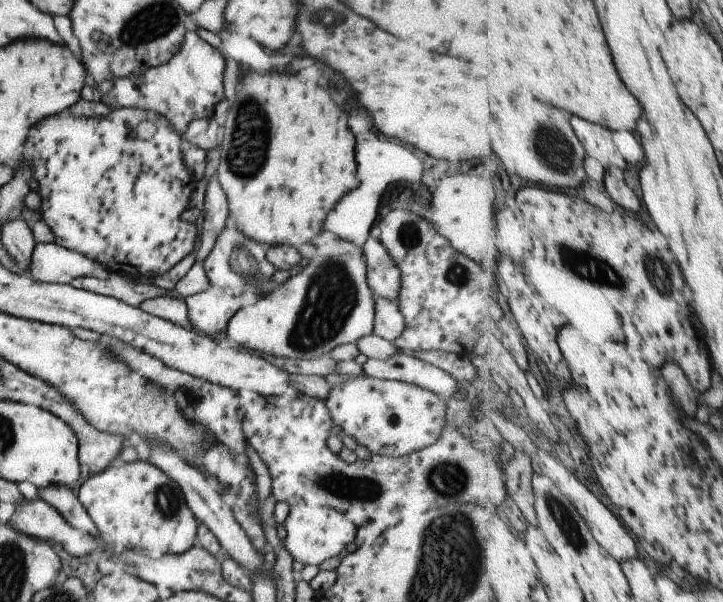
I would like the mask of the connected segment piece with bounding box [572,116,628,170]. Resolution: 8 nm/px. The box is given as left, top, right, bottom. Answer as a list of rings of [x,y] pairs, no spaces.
[[[580,116],[572,118],[572,126],[579,133],[580,142],[583,146],[586,146],[586,153],[590,157],[596,158],[608,170],[611,167],[622,170],[628,168],[626,157],[620,152],[611,129],[601,124],[588,122]]]

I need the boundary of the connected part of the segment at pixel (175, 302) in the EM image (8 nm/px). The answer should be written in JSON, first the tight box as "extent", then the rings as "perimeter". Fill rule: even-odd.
{"extent":[139,295,196,332],"perimeter":[[[181,295],[174,296],[174,298],[172,296],[156,296],[156,298],[144,300],[139,307],[148,314],[153,314],[165,321],[172,322],[172,324],[196,332],[190,324],[190,318],[188,318],[185,298]]]}

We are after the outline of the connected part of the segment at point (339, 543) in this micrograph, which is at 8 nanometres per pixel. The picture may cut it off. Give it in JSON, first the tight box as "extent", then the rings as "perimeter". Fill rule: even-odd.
{"extent":[285,504,356,564],"perimeter":[[[290,504],[290,511],[285,519],[286,550],[290,552],[293,560],[308,564],[322,564],[328,558],[341,557],[348,551],[355,540],[356,524],[342,512],[320,504]]]}

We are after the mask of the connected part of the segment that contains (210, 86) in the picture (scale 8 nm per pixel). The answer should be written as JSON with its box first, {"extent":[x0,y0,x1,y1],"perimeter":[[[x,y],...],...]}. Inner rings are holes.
{"extent":[94,27,226,136],"perimeter":[[[188,27],[180,50],[166,64],[148,69],[141,77],[136,76],[124,84],[120,80],[114,86],[102,84],[100,88],[94,88],[94,98],[112,109],[126,107],[156,112],[168,118],[172,128],[183,136],[190,122],[210,118],[216,104],[224,98],[224,72],[226,58],[222,52],[200,38],[194,28]],[[104,88],[110,90],[98,94]]]}

